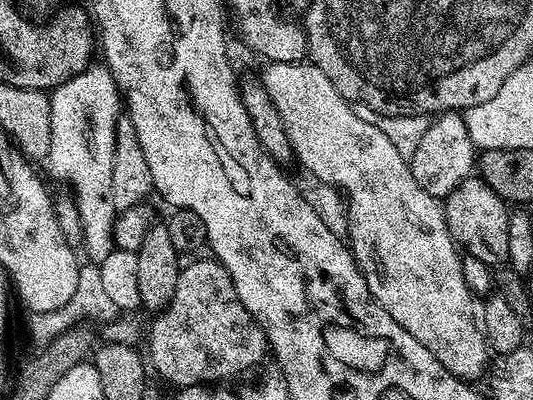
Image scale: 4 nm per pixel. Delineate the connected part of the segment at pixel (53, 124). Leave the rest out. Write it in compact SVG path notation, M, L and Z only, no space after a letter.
M93 62L89 64L81 73L71 77L71 79L67 79L65 83L61 83L58 87L52 89L49 96L48 108L50 110L50 150L47 155L47 163L49 162L49 168L57 179L69 180L75 186L73 190L77 206L80 211L80 216L82 218L84 251L87 250L88 256L95 260L94 262L102 261L108 251L112 251L114 249L112 228L115 225L115 220L119 213L119 209L117 208L115 199L113 198L113 166L115 165L113 162L113 154L115 153L116 148L116 122L119 120L123 110L123 96L121 90L115 81L115 76L112 74L111 69L107 67L106 63Z

